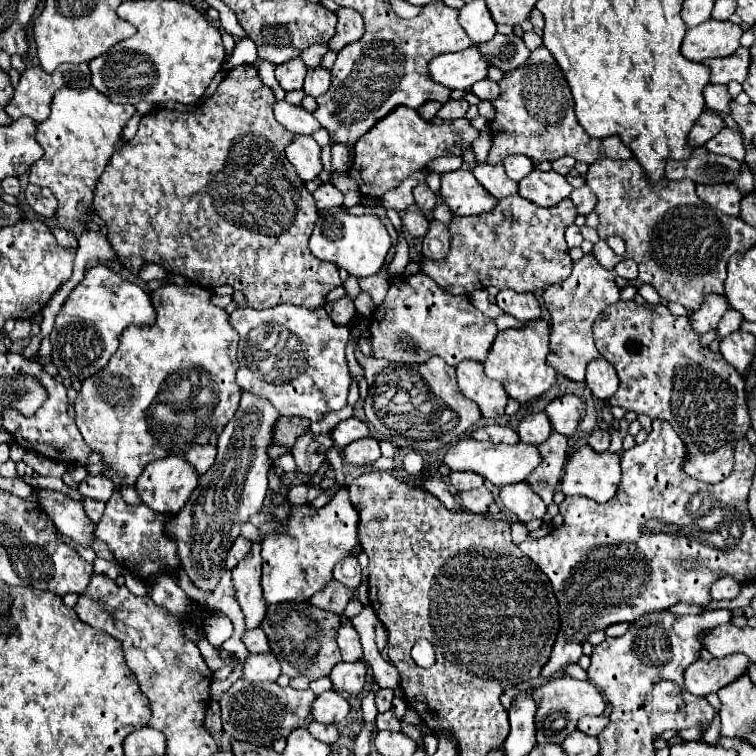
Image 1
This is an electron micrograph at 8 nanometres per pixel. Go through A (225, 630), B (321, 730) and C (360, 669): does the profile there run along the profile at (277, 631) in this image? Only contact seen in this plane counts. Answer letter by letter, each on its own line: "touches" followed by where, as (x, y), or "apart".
A: apart
B: apart
C: touches (332, 668)

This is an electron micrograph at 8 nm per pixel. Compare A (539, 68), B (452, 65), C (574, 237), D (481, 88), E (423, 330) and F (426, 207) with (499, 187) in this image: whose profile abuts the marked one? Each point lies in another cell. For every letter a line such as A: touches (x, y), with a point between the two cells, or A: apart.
A: touches (494, 163)
B: apart
C: apart
D: apart
E: apart
F: apart

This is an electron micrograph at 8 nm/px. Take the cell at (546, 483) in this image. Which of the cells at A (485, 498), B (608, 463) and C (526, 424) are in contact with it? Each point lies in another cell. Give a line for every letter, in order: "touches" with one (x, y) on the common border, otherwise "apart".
A: apart
B: touches (561, 473)
C: touches (546, 438)

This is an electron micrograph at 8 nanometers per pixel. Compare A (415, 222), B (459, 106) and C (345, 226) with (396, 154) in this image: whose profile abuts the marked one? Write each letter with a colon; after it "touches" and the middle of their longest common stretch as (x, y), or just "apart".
A: apart
B: touches (449, 118)
C: apart

